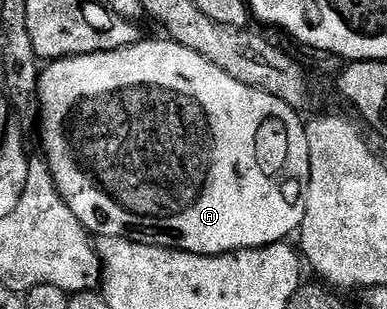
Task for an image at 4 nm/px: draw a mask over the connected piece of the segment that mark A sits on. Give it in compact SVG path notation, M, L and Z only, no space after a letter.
M140 41L116 51L56 59L42 68L37 94L37 130L43 134L42 154L61 197L73 209L77 221L95 237L121 237L194 255L228 255L230 251L268 247L290 240L303 223L309 185L309 141L304 120L299 120L300 112L269 93L233 81L229 73L221 73L217 65L205 61L201 53L193 53L193 49L185 49L174 41L166 42Z

